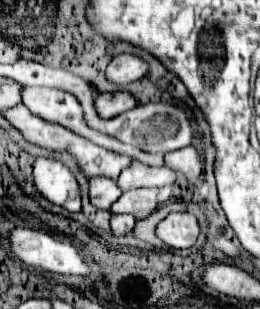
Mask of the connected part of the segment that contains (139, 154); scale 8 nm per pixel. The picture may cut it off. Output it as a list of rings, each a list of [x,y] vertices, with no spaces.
[[[22,88],[22,102],[20,104],[24,104],[34,116],[38,116],[38,118],[42,118],[46,122],[58,122],[60,126],[66,126],[68,130],[74,130],[74,134],[94,142],[96,146],[104,146],[106,150],[110,150],[114,154],[126,154],[132,160],[138,160],[138,162],[148,164],[148,166],[162,166],[162,158],[164,158],[162,154],[146,154],[146,152],[134,148],[134,146],[126,146],[126,144],[122,144],[122,142],[118,142],[118,140],[114,140],[114,138],[110,138],[106,134],[100,134],[100,132],[88,128],[88,124],[82,118],[80,102],[68,92],[62,92],[62,90],[56,90],[56,88]]]

